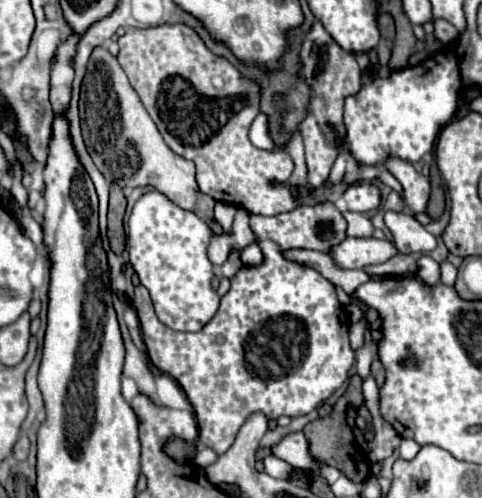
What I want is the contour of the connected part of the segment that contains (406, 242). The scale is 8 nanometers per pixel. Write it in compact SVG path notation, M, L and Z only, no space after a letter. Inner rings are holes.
M386 212L384 216L388 230L394 236L394 246L400 254L430 252L436 248L436 238L410 214L406 212Z

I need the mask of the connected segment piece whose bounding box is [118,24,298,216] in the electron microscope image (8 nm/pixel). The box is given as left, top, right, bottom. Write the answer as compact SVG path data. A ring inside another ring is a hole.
M182 24L134 30L124 34L118 44L118 62L132 88L168 148L196 164L196 182L204 194L262 216L294 208L298 196L292 194L292 188L270 186L272 180L290 178L292 158L286 152L258 150L248 138L248 128L258 116L258 86L254 82L240 80L232 64L214 56L198 34ZM214 78L220 78L220 88L214 84Z

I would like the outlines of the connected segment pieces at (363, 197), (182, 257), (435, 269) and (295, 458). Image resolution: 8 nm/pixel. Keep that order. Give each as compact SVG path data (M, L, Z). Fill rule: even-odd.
M370 182L348 186L346 192L342 194L342 204L350 212L360 212L360 214L378 210L378 206L380 206L380 190L378 190L378 186L374 186Z
M148 192L136 204L128 220L128 246L130 264L134 266L140 284L142 272L146 288L150 290L156 314L162 324L172 330L198 332L212 320L218 310L218 294L212 290L212 264L206 258L206 248L212 228L196 214L174 206L164 194Z
M422 256L418 260L418 278L424 280L428 286L434 286L440 280L440 266L430 256Z
M294 432L294 434L284 436L282 442L272 448L272 452L278 458L286 460L290 466L300 468L300 470L312 472L312 470L318 470L322 466L322 462L310 454L310 446L308 446L304 432Z

